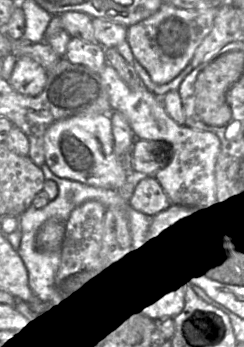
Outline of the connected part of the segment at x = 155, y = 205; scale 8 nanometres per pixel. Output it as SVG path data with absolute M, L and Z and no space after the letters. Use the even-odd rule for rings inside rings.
M137 176L135 190L129 200L129 205L138 212L154 217L169 208L172 203L154 177Z

